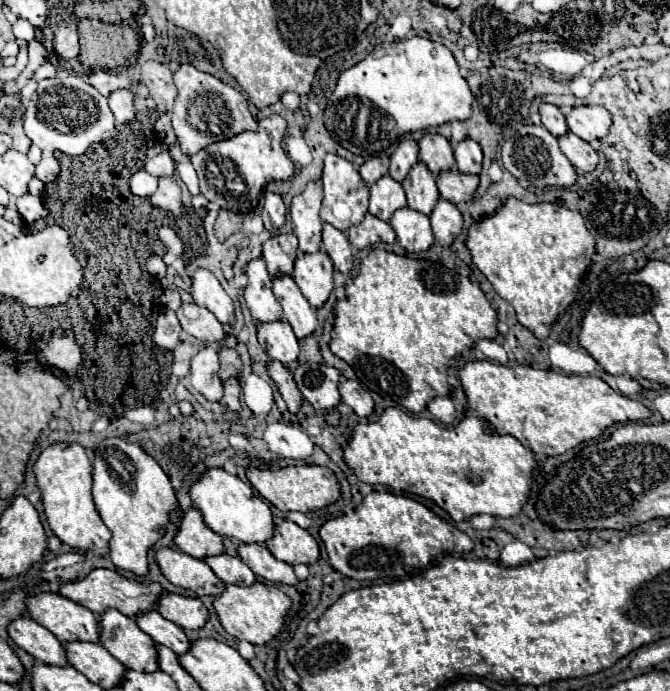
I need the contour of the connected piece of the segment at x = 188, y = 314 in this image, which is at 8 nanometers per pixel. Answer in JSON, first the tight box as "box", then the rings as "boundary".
{"box":[177,303,225,343],"boundary":[[[183,303],[179,309],[177,309],[177,319],[181,321],[181,327],[193,335],[195,339],[203,341],[203,343],[219,343],[225,339],[225,331],[223,331],[223,325],[217,321],[217,317],[195,305],[195,303]]]}

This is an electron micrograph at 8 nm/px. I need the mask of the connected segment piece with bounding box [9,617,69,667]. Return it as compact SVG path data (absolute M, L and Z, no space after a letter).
M29 617L15 619L9 625L9 637L39 663L57 667L69 665L63 643L59 643L53 633L49 633L45 627L41 627L37 621Z

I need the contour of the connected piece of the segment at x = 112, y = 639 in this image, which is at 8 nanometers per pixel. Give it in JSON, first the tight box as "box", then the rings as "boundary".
{"box":[101,609,159,673],"boundary":[[[109,609],[101,615],[101,627],[103,647],[127,669],[141,673],[153,673],[159,669],[157,643],[137,627],[135,619],[117,609]]]}

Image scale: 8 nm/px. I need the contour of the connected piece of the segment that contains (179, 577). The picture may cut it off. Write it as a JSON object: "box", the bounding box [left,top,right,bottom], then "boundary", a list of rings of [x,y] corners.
{"box":[157,549,225,597],"boundary":[[[161,549],[157,551],[157,563],[161,573],[173,583],[193,593],[203,589],[203,597],[219,597],[225,591],[225,583],[211,571],[205,561],[193,559],[191,555],[179,549]]]}

